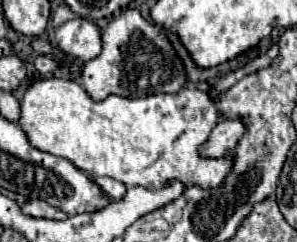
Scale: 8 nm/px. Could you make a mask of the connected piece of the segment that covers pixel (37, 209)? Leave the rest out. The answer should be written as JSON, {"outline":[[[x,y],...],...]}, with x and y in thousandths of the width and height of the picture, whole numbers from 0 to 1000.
{"outline":[[[111,826],[111,835],[84,835],[71,851],[71,868],[91,884],[91,893],[111,893],[111,901],[178,901],[178,909],[212,909],[226,884],[205,876],[199,860],[178,860],[165,851],[158,835],[145,826]]]}

